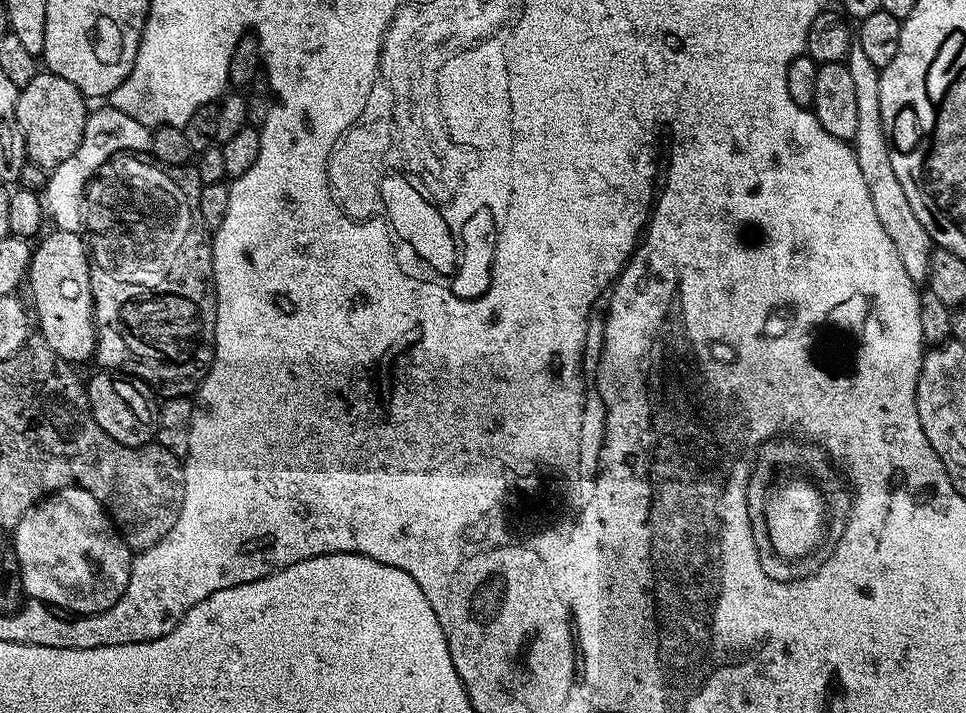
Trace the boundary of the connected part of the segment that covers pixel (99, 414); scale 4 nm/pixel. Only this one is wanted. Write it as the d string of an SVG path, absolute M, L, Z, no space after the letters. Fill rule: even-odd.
M100 370L97 373L92 381L87 381L86 387L90 410L98 426L102 426L102 430L106 430L110 438L131 448L153 443L156 423L160 420L157 393L147 382L131 374L121 374L116 370Z

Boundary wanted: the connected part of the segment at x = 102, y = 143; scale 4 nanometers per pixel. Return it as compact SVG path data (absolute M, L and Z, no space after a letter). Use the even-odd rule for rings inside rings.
M115 106L93 109L88 115L78 150L70 158L66 158L65 162L51 169L47 186L42 193L49 219L55 222L53 225L61 232L80 232L83 229L84 193L93 178L112 157L121 154L144 154L151 146L152 132L144 124L127 117Z

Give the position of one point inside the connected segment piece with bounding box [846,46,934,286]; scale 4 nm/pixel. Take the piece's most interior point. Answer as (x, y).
(914, 246)

